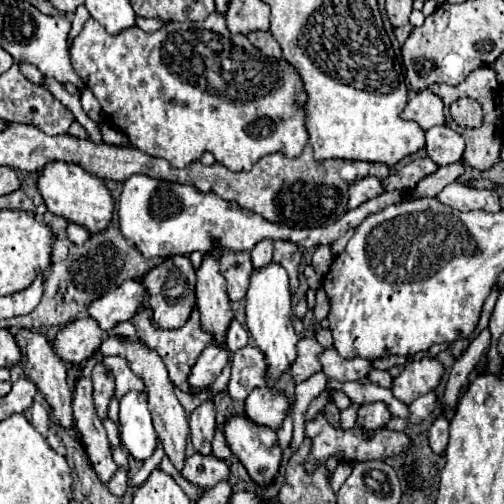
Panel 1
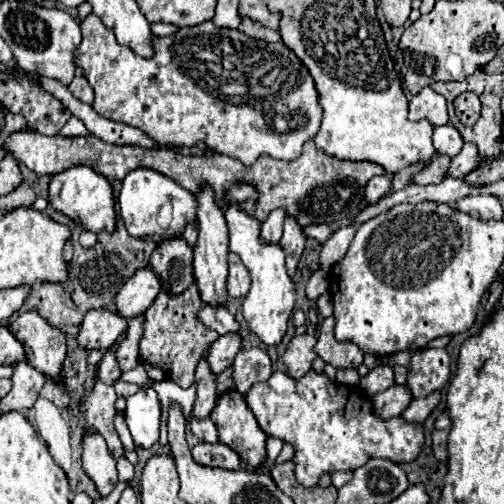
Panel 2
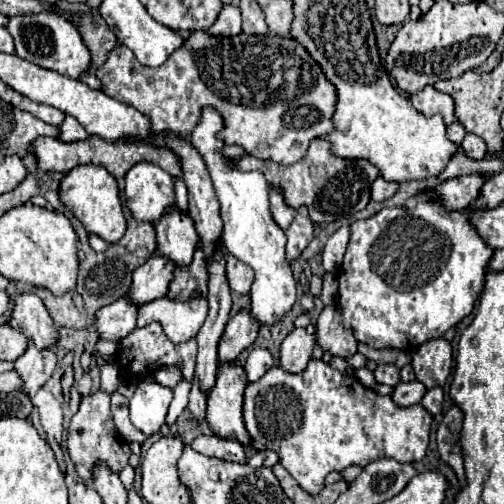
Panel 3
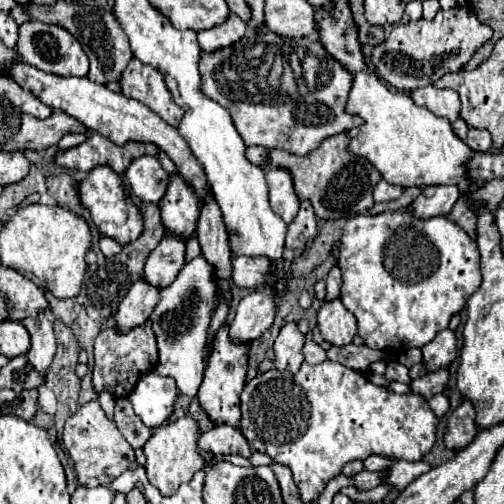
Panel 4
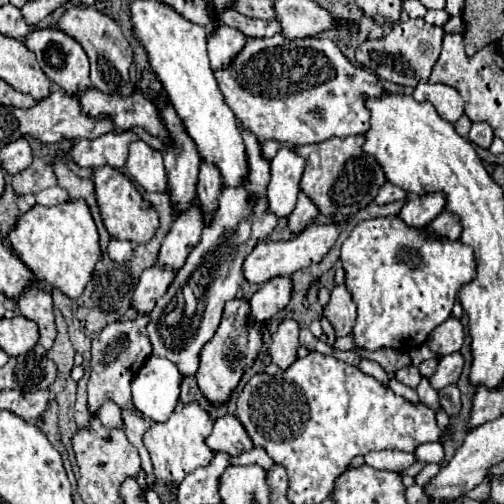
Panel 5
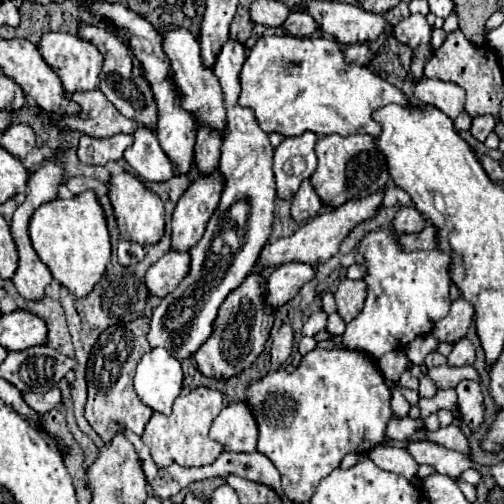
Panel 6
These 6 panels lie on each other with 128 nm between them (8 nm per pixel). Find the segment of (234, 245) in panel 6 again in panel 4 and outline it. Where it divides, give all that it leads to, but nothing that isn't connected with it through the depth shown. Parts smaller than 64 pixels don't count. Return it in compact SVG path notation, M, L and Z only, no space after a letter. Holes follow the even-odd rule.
M230 14L224 24L218 24L210 30L198 32L198 44L204 52L214 52L218 48L226 48L234 42L238 42L246 32L244 20L240 20L236 14ZM204 256L188 262L178 278L160 290L160 300L150 316L158 342L158 366L160 376L172 376L180 394L194 398L204 378L206 368L206 330L210 324L212 310L216 306L216 284L212 280L212 266Z

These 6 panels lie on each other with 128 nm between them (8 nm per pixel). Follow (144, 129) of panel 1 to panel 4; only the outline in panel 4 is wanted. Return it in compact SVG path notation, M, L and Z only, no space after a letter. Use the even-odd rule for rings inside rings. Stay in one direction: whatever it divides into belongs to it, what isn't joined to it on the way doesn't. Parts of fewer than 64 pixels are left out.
M270 30L262 34L248 32L242 40L228 48L220 48L216 52L200 52L200 76L202 92L230 112L236 130L246 146L262 146L266 150L280 148L296 156L306 156L322 140L334 134L348 132L350 128L362 124L358 116L348 116L344 112L344 104L352 86L350 72L346 72L322 48L318 40L310 38L288 40L286 36L278 36ZM132 58L128 62L128 68L122 72L118 84L124 96L144 102L170 126L180 126L184 110L172 100L172 94L164 84L164 74L160 74L156 68L142 64L138 58Z

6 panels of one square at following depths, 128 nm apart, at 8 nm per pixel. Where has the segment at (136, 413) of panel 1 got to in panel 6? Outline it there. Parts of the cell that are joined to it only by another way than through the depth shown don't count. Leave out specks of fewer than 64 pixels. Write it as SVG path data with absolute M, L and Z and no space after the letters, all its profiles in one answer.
M154 348L136 366L134 388L140 402L168 416L182 390L182 366L164 348Z

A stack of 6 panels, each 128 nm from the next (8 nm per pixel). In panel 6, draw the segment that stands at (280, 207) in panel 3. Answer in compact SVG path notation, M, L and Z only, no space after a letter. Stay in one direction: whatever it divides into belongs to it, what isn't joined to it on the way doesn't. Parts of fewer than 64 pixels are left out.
M306 132L302 136L284 138L282 144L274 150L274 176L278 198L292 198L300 188L302 180L306 180L316 170L316 140L316 134Z

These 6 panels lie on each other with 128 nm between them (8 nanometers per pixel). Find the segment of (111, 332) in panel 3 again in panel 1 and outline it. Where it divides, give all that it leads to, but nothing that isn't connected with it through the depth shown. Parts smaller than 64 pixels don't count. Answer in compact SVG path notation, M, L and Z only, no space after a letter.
M88 316L82 320L72 320L64 328L60 328L52 340L52 346L60 360L70 366L76 366L88 360L100 348L106 336L108 332L100 330L98 324Z

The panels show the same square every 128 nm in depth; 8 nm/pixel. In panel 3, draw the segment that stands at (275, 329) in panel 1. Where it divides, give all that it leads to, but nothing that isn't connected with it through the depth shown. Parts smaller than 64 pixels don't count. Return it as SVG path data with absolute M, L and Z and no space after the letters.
M204 108L200 124L194 128L190 144L202 154L208 172L212 176L216 196L220 200L220 216L224 220L222 244L228 254L248 264L254 270L254 282L250 290L250 314L262 326L274 326L282 320L282 316L296 302L296 282L292 278L290 264L286 260L286 236L272 220L268 192L270 186L262 172L238 172L224 164L224 156L220 156L220 148L224 146L216 140L218 130L222 128L222 118L216 110Z

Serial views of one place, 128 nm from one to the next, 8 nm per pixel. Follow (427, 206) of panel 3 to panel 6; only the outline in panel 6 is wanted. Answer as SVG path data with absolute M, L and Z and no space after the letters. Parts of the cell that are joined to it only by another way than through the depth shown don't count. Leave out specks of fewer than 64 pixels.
M392 224L364 234L356 250L362 256L362 262L358 264L366 270L362 278L366 282L366 302L362 312L342 334L342 344L346 348L380 358L392 350L404 350L416 336L430 334L434 324L448 314L452 304L448 296L452 258L446 252L440 252L438 248L414 252L400 248Z

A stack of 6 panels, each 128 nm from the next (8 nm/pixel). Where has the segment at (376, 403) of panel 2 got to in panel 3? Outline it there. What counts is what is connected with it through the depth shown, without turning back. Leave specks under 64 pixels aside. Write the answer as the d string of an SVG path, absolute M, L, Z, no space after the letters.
M408 382L408 384L398 384L394 390L392 390L392 400L394 404L400 404L402 408L408 408L408 406L414 406L420 402L420 398L424 396L426 388L420 384L420 382Z

